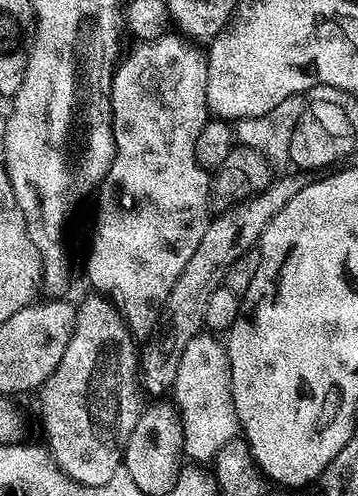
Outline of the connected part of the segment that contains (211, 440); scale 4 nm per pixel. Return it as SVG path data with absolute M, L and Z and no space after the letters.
M201 332L190 339L187 347L179 356L179 364L176 368L176 378L172 387L173 405L178 407L178 413L182 416L182 449L185 457L190 458L191 463L209 463L228 444L228 440L239 437L240 423L236 416L236 408L232 400L232 380L230 379L230 357L226 355L226 347L218 342L213 333Z

